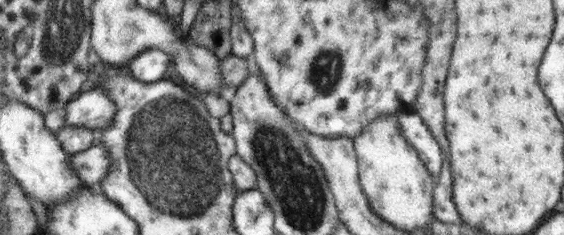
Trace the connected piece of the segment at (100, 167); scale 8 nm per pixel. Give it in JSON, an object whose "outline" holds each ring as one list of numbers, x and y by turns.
{"outline":[[92,144,86,150,72,154,70,162,87,188,96,188,112,168,111,155,100,144]]}

